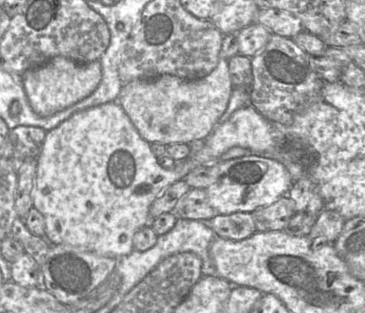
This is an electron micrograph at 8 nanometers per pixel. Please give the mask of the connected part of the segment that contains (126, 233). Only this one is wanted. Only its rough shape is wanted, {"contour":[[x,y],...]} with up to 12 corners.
{"contour":[[117,101],[47,131],[33,208],[51,245],[119,259],[164,189],[233,147],[273,151],[235,110],[162,168]]}

